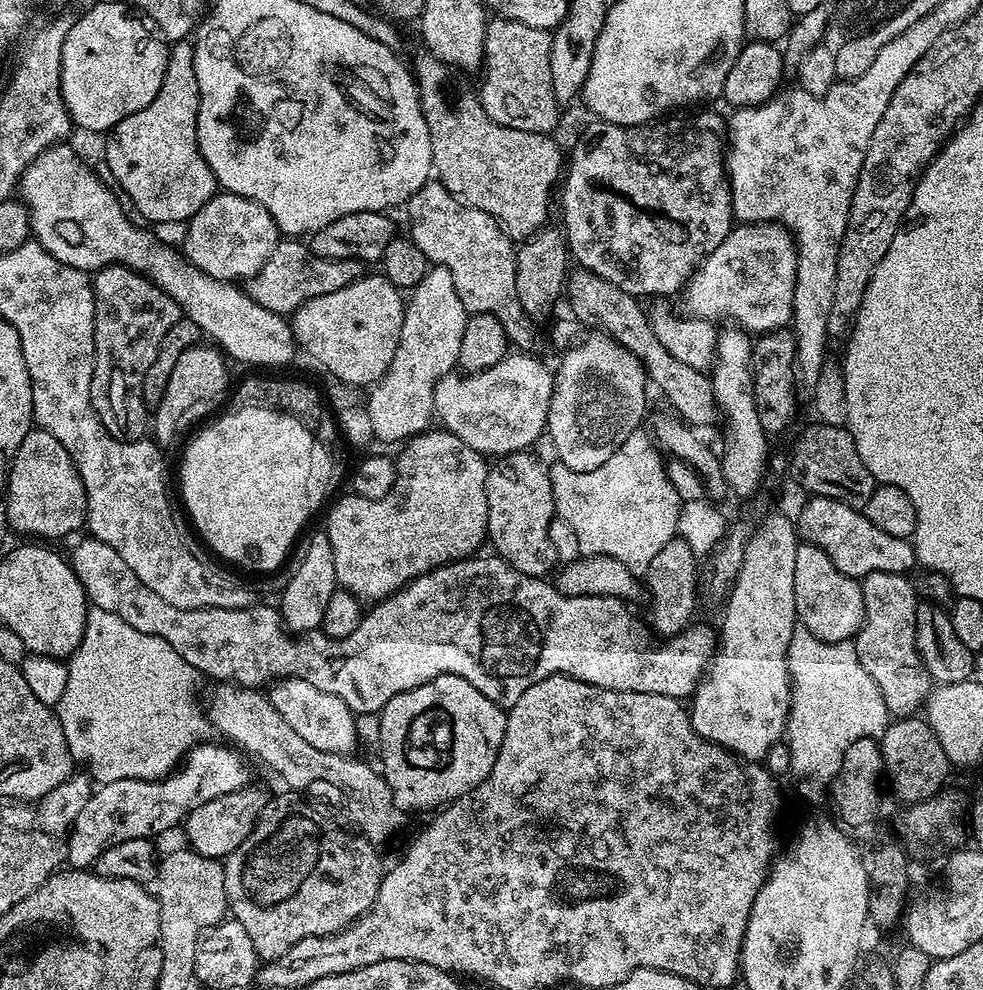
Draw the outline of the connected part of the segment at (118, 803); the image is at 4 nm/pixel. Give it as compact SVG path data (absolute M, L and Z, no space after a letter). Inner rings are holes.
M201 742L188 751L182 763L168 773L162 780L119 780L99 785L93 791L90 802L82 806L72 831L66 837L66 864L72 870L88 870L95 865L97 858L110 846L118 846L118 842L130 842L134 838L143 840L155 837L155 832L164 832L167 828L179 825L202 802L210 802L210 798L222 798L222 794L230 794L239 788L249 787L247 759L239 760L237 753L223 743Z

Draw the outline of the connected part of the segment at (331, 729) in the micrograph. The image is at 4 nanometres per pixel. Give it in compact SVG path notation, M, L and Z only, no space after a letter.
M300 678L277 680L267 689L268 700L278 710L282 722L294 730L301 738L313 747L332 753L351 755L359 743L356 716L340 698L325 691L318 690L310 682L302 682Z

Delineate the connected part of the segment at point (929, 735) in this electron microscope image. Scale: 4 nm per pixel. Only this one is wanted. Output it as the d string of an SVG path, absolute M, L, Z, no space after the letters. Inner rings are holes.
M919 715L893 719L878 743L884 763L883 775L887 783L889 780L894 787L900 788L902 795L912 796L908 798L913 801L929 800L945 787L944 779L950 771L950 763L926 719Z

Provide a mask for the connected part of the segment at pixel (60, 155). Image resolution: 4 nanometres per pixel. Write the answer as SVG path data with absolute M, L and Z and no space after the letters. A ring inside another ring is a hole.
M61 142L46 148L20 175L18 196L28 207L28 221L32 224L31 235L46 251L54 254L54 258L66 262L66 266L74 266L89 274L95 274L100 269L107 268L109 264L123 264L125 268L132 268L141 276L145 276L154 286L158 286L167 296L174 298L183 319L194 322L194 326L198 326L201 333L213 345L219 346L225 357L233 361L236 359L240 364L261 364L264 367L261 369L264 370L275 369L272 368L275 364L291 362L292 355L298 352L298 345L292 336L291 323L281 313L266 310L266 306L258 306L258 302L254 302L247 291L235 283L210 278L210 274L202 274L202 270L198 270L190 261L185 260L183 251L176 249L175 252L174 249L167 248L162 241L156 240L154 233L147 232L152 230L132 224L133 217L131 215L128 217L124 213L125 205L121 197L111 187L108 189L84 165L83 158L70 145L71 143Z

